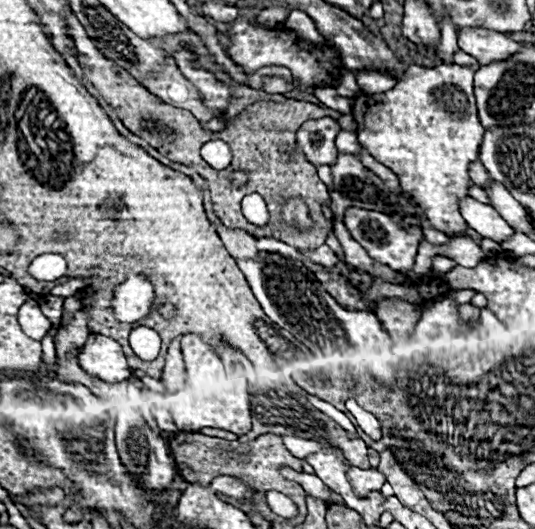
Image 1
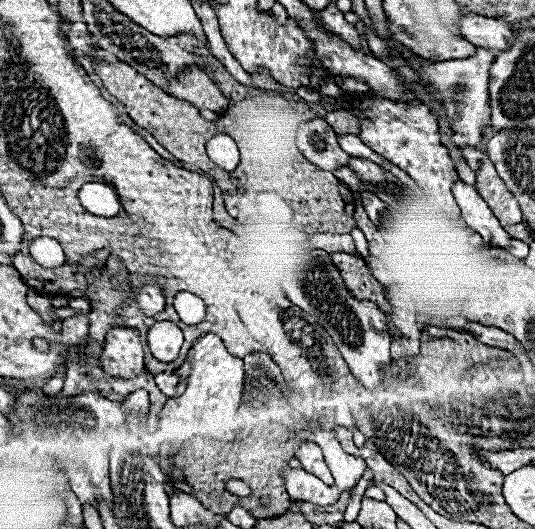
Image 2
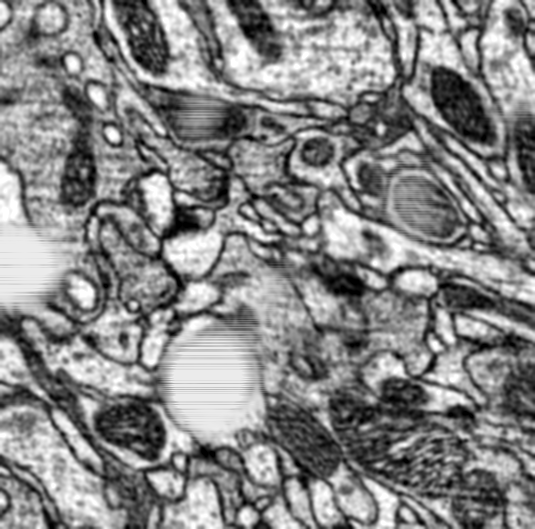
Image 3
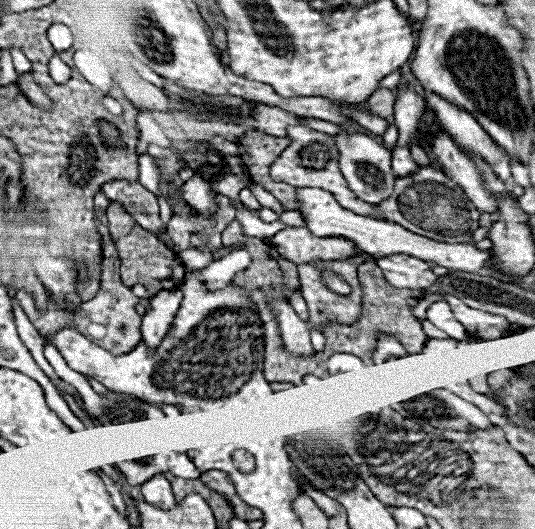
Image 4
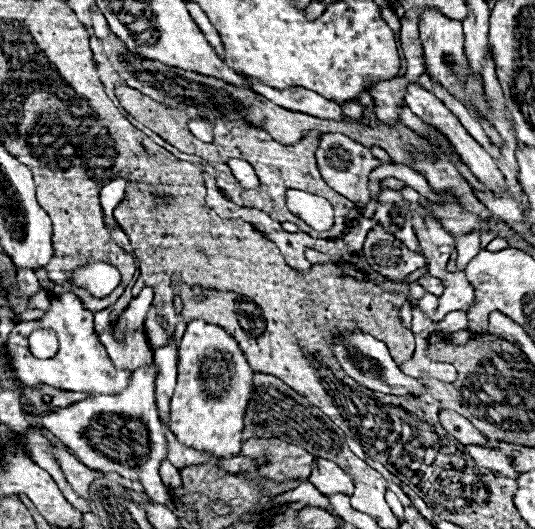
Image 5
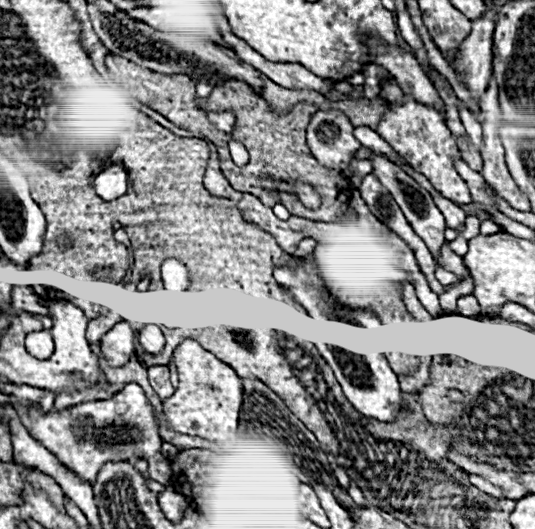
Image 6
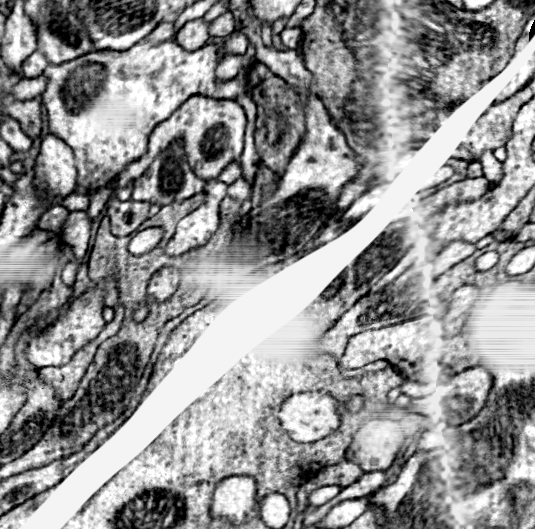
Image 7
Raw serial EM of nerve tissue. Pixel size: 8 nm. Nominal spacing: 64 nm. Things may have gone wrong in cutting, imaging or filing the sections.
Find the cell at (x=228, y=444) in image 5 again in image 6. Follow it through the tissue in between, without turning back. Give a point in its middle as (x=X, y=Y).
(x=210, y=400)

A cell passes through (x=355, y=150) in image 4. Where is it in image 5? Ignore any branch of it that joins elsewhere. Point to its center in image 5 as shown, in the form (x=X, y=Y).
(x=392, y=212)

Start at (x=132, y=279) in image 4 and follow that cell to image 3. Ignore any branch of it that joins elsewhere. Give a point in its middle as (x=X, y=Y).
(x=146, y=278)

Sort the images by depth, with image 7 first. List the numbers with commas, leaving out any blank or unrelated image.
7, 1, 2, 6, 5, 3, 4

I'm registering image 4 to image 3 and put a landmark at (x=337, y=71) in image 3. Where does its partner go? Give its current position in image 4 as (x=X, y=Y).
(x=344, y=63)

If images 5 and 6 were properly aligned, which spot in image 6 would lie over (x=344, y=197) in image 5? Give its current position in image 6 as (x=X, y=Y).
(x=329, y=176)

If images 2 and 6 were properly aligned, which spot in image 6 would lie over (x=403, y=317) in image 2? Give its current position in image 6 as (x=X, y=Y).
(x=408, y=309)

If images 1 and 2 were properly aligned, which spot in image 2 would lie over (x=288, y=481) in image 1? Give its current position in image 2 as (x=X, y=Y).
(x=270, y=477)

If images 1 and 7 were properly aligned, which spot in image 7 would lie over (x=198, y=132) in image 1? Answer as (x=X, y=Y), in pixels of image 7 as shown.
(x=119, y=332)

